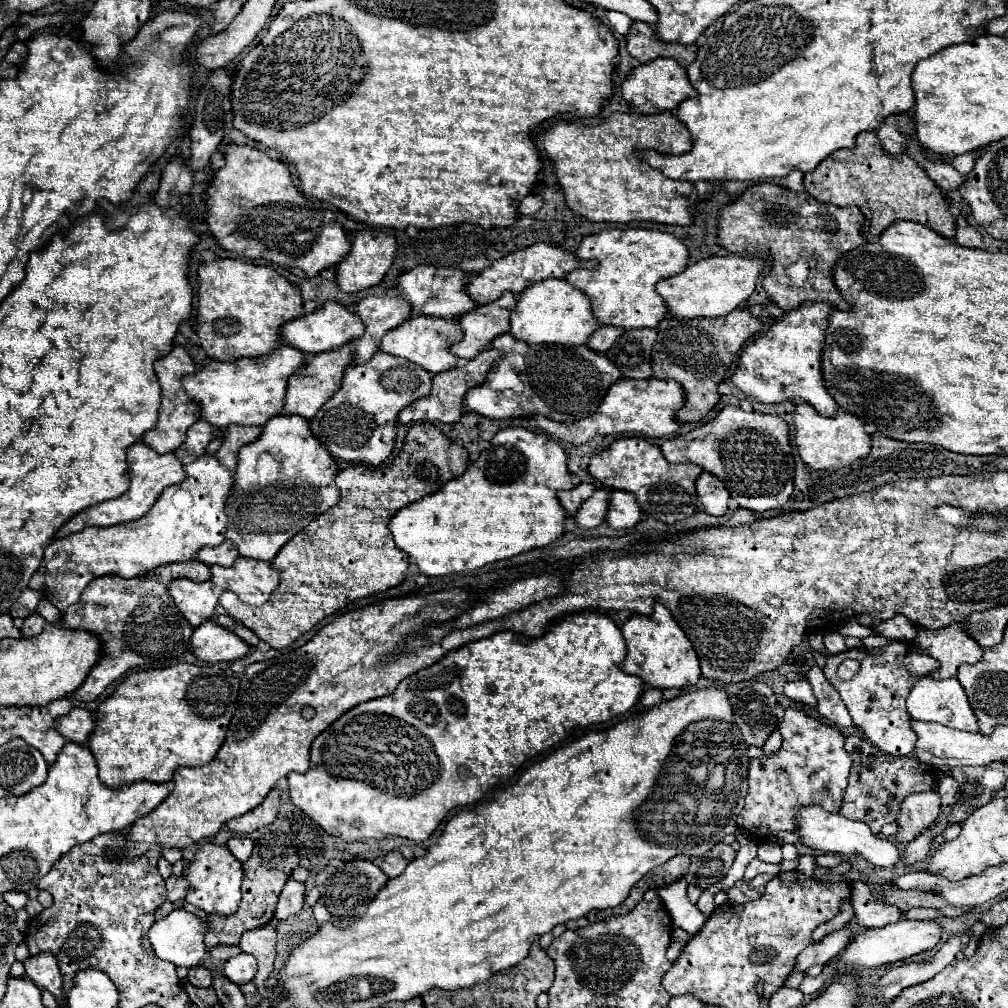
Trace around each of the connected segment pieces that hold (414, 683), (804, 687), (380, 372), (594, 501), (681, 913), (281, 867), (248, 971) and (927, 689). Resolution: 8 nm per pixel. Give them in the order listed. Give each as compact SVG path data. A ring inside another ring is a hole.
M586 610L586 612L574 612L574 614L566 614L560 616L558 620L554 620L548 630L538 636L538 638L528 638L520 632L496 632L494 636L482 638L482 640L474 640L466 646L460 646L452 652L448 652L442 660L438 660L436 664L404 678L396 690L392 694L386 694L382 698L376 700L368 700L364 704L354 706L352 710L344 712L340 716L340 720L332 722L314 742L310 748L310 770L306 774L288 774L288 794L290 794L290 802L300 808L306 816L310 816L312 820L318 822L318 826L322 826L328 834L342 838L344 842L358 842L358 840L382 840L386 836L402 836L408 840L426 840L442 822L442 818L456 806L468 806L478 802L484 794L488 794L492 788L508 784L516 772L534 756L562 744L566 738L570 738L570 734L574 734L580 728L588 728L592 724L600 724L600 722L608 722L614 716L626 714L628 710L632 710L638 702L640 696L644 692L644 682L638 680L636 676L626 674L620 664L626 658L626 644L622 638L620 628L604 614L594 612L594 610ZM386 718L396 718L396 720L404 720L410 726L414 726L416 730L410 728L386 728ZM422 736L426 736L430 740L432 746L426 746L426 742L422 742Z
M796 680L796 682L786 682L784 686L784 694L794 700L794 702L800 702L804 706L810 706L810 708L816 708L816 698L812 694L812 688L808 684L808 680Z
M376 352L366 364L346 368L338 392L334 392L332 398L310 420L310 430L312 430L314 438L336 460L352 462L352 464L366 464L366 466L380 466L390 456L390 452L394 448L398 412L402 408L406 408L408 404L412 404L414 400L428 396L430 388L432 388L432 376L424 368L420 368L404 358L396 358L386 352Z
M596 490L592 498L588 498L588 502L584 502L584 506L580 506L580 510L574 514L576 526L582 530L596 528L598 524L604 522L606 508L608 508L608 492Z
M678 880L666 888L660 888L658 894L662 896L664 904L666 904L666 910L674 922L674 926L686 930L690 936L694 936L696 932L702 930L704 922L706 922L706 916L698 910L696 904L692 904L688 898L686 898L686 880Z
M264 832L256 840L252 856L248 858L248 862L244 862L240 908L234 914L230 914L228 918L226 916L210 916L212 930L204 938L206 946L212 948L216 944L238 944L240 936L246 930L266 926L274 916L278 896L280 896L288 876L292 874L292 870L298 866L298 860L300 860L298 850L296 850L296 846L292 846L292 842L288 842L288 836L284 832Z
M240 952L238 956L230 958L224 962L224 976L234 982L234 984L246 984L254 978L256 974L256 958L252 958L252 954L244 954Z
M926 676L916 682L916 686L910 692L910 702L906 702L906 708L914 720L924 720L924 722L938 722L956 730L968 730L968 732L978 732L978 722L976 714L972 712L968 698L964 694L964 688L956 678L946 678L946 680L936 680L932 676Z

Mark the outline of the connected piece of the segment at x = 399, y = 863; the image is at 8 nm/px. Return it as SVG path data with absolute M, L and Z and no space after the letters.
M398 850L388 852L388 854L378 862L378 866L384 870L384 874L386 874L388 878L396 878L396 876L400 876L400 874L404 872L406 864L408 864L408 860L406 860Z

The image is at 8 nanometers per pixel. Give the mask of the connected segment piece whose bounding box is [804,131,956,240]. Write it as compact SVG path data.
M875 131L861 132L854 148L836 150L824 158L816 170L806 172L804 190L818 202L828 202L834 206L858 206L866 218L862 228L866 240L874 240L896 220L914 220L944 238L954 238L956 224L948 212L942 192L938 192L938 186L908 154L888 154L878 142Z

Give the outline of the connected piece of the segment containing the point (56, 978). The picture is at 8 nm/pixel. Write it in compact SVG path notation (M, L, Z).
M36 954L24 960L24 968L26 968L26 976L38 986L38 988L46 988L48 992L52 992L56 996L56 1000L62 1000L62 974L58 968L56 958L52 958L52 954Z

